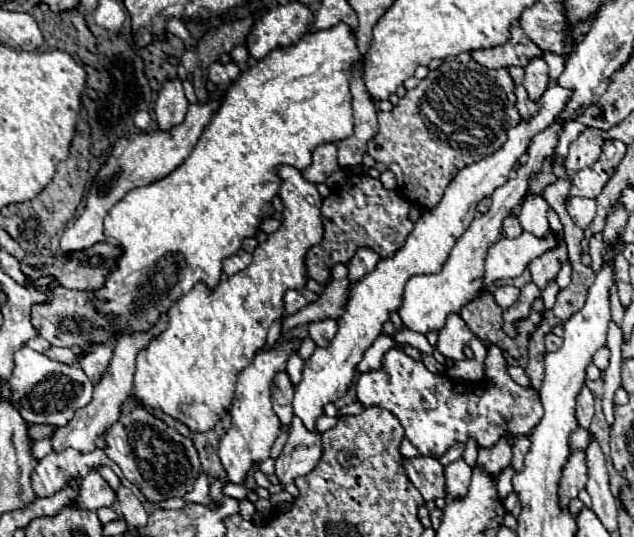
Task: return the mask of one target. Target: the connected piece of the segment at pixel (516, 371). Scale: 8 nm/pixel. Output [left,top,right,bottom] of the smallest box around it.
[507,366,529,386]

